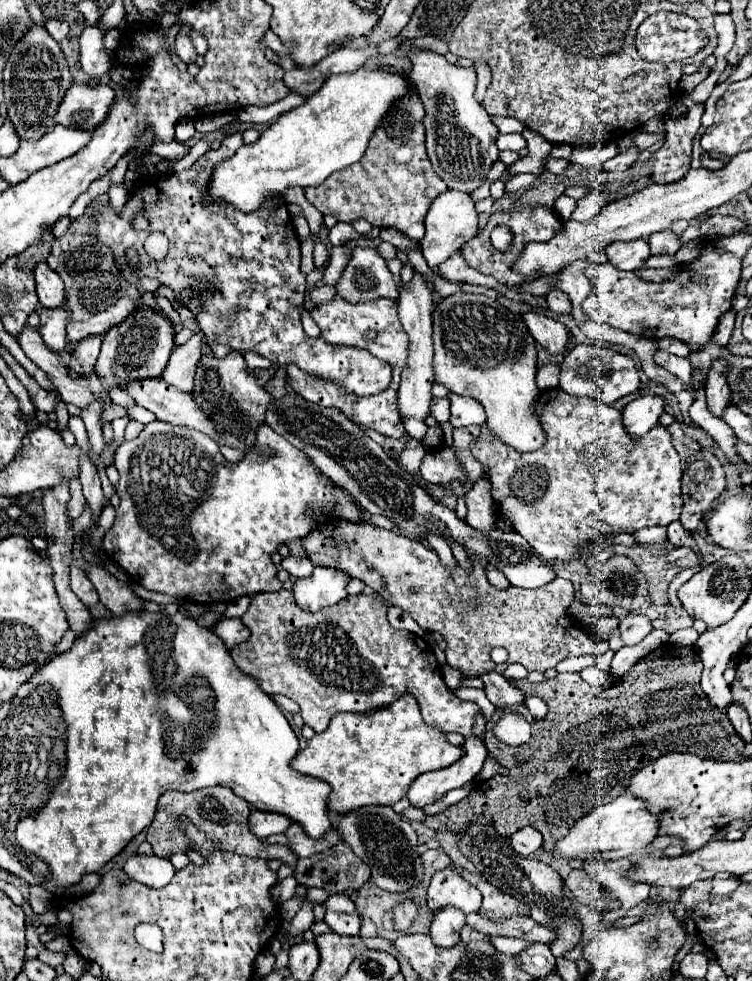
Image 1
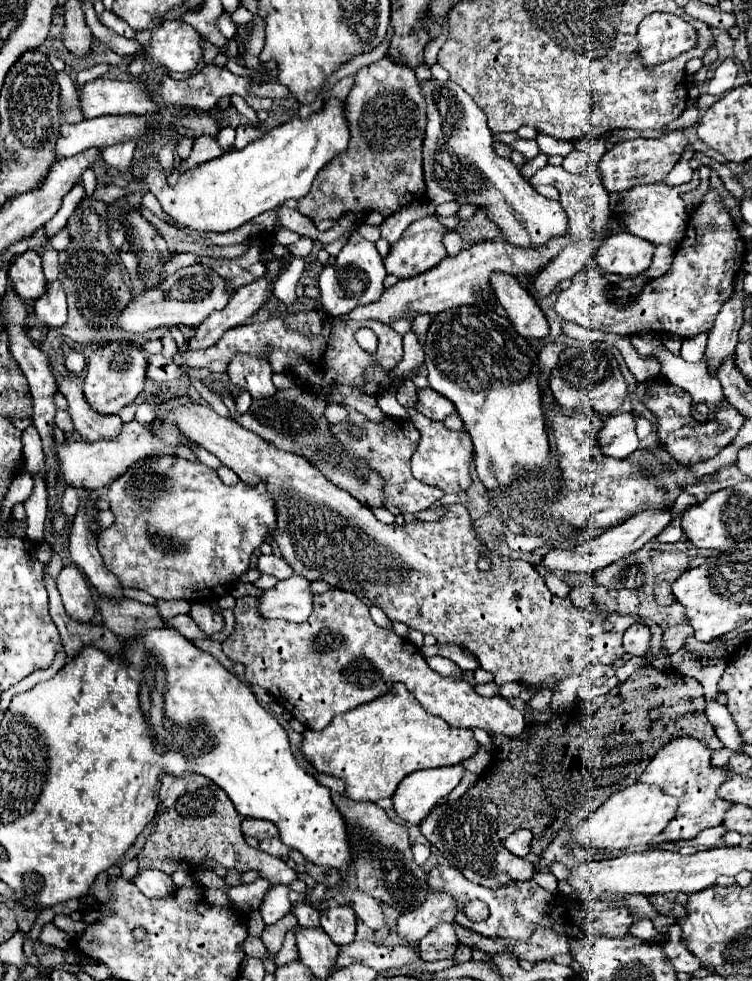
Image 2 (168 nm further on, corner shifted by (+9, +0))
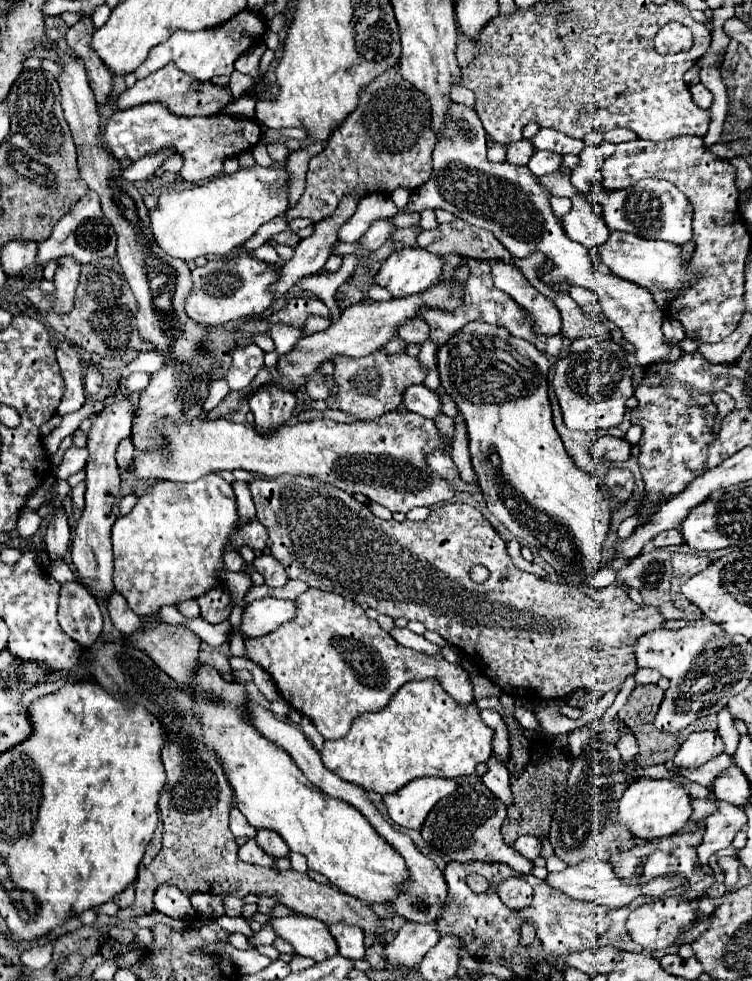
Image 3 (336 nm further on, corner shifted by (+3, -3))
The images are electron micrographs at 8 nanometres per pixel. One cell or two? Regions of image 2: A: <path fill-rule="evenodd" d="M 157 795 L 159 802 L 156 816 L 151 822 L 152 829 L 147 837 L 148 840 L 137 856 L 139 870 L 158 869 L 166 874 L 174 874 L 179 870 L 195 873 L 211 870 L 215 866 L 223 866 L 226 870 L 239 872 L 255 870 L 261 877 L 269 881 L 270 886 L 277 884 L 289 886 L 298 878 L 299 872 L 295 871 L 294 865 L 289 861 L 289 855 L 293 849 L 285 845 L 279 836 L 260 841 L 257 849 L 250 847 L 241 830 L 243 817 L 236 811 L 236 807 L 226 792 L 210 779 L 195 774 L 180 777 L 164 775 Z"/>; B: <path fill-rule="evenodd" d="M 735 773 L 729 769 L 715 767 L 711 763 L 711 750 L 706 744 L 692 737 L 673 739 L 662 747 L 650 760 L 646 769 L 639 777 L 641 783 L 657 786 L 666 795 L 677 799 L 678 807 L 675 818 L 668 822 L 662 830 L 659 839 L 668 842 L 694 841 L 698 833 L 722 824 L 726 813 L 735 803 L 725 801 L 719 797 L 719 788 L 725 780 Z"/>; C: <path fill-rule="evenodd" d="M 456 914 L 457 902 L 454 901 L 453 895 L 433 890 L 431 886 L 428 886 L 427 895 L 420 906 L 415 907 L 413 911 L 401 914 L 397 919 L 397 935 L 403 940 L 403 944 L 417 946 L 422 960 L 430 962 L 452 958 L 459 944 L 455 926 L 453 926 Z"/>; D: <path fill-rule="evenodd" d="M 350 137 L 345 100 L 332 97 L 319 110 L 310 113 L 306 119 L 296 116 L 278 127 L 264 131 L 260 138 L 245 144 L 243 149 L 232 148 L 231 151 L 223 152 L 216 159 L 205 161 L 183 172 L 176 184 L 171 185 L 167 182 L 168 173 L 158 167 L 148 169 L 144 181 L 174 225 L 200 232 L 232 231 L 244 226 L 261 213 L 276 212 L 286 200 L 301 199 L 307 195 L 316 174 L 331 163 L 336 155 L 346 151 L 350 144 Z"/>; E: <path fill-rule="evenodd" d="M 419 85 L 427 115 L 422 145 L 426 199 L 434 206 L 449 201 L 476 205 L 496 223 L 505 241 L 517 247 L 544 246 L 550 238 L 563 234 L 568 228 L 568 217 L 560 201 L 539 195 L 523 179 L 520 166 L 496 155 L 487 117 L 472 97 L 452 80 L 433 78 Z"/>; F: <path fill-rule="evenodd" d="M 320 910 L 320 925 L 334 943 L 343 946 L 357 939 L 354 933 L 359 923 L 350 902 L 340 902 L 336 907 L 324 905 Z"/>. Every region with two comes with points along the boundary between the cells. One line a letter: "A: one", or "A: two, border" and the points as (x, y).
A: two, border (258, 848), (273, 855), (288, 861)
B: one
C: two, border (452, 923), (440, 922), (417, 945)
D: one
E: one
F: one

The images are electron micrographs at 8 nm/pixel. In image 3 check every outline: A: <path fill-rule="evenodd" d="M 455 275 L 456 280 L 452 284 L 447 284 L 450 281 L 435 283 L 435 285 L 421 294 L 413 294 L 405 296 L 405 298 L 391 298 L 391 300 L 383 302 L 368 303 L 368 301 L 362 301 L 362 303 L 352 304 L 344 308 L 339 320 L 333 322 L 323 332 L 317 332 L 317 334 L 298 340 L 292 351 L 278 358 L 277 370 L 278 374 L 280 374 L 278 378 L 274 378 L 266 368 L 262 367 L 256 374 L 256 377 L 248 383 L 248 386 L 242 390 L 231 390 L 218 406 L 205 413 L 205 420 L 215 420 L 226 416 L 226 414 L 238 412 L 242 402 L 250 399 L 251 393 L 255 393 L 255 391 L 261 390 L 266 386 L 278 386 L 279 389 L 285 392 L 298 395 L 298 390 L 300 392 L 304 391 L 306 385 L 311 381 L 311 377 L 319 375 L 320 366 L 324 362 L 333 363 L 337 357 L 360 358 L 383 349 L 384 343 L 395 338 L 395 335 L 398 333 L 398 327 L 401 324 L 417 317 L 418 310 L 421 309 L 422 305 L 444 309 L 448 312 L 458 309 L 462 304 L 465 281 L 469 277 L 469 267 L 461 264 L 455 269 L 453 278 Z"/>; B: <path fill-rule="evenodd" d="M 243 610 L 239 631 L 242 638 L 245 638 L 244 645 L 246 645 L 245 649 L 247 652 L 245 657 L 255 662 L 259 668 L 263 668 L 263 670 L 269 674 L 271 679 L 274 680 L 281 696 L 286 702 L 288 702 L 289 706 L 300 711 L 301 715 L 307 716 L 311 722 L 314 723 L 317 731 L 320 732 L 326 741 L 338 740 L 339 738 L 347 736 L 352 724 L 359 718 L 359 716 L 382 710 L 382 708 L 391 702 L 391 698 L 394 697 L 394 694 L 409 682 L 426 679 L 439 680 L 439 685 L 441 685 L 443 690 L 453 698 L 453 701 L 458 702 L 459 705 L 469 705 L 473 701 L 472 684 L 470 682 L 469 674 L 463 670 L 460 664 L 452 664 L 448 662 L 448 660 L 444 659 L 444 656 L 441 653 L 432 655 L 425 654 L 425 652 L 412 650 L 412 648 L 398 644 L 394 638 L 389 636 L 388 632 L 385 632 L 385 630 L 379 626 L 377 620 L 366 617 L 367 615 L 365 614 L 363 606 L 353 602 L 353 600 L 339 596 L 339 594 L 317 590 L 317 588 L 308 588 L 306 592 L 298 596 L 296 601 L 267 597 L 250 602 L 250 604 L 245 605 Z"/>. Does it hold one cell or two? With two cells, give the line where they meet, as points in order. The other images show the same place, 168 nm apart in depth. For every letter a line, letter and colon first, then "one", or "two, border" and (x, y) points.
A: one
B: two, border (295, 601), (296, 613), (290, 619), (264, 635), (245, 639)

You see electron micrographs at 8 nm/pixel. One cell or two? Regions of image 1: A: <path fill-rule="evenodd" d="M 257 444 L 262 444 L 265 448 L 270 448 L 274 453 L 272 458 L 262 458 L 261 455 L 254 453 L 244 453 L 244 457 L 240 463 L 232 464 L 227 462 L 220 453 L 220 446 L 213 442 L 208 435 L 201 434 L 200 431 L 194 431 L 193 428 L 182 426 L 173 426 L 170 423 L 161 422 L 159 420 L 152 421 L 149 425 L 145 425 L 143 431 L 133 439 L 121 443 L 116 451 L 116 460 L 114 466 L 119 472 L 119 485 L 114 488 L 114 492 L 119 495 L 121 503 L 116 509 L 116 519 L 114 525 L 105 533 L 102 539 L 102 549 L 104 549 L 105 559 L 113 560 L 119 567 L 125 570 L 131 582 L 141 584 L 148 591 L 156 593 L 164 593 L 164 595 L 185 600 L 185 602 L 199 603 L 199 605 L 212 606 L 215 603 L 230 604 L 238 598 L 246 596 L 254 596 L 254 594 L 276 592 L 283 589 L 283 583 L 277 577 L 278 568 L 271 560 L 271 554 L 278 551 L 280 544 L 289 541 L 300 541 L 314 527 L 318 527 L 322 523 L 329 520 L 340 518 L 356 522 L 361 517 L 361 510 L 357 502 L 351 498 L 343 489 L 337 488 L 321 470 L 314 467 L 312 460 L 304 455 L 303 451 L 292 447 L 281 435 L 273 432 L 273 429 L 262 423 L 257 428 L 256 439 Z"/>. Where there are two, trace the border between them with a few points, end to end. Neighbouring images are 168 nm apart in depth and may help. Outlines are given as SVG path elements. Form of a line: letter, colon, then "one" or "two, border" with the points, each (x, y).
A: one

